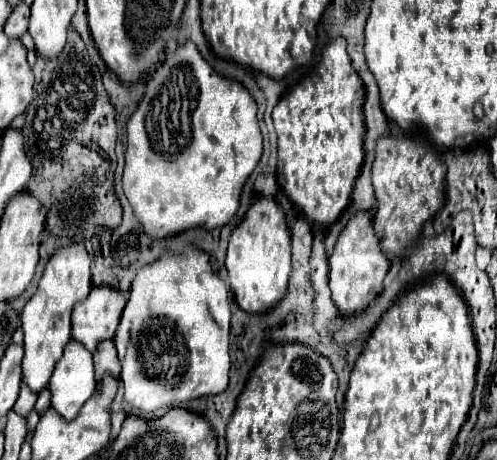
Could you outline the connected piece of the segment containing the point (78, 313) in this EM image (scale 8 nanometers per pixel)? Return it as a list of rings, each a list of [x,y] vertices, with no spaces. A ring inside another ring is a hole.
[[[92,287],[88,297],[84,301],[76,303],[76,307],[72,311],[72,339],[80,341],[84,347],[88,347],[88,351],[94,351],[98,341],[112,339],[120,313],[126,305],[126,299],[128,299],[128,295],[124,295],[124,291],[112,291],[112,287]]]

